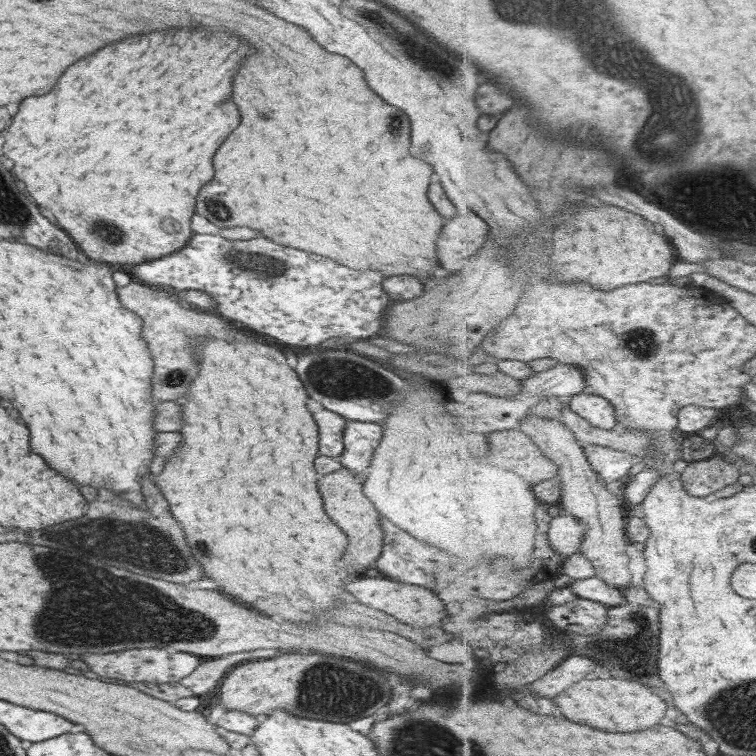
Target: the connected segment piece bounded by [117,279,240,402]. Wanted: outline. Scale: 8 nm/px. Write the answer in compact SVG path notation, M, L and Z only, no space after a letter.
M132 279L127 285L117 288L117 296L123 308L135 312L142 320L140 337L146 342L155 366L155 382L151 382L155 402L175 401L187 392L193 376L197 376L197 360L193 360L191 352L195 342L189 338L208 336L210 339L233 340L240 335L238 329L221 316L197 309L175 297L168 289L153 288Z

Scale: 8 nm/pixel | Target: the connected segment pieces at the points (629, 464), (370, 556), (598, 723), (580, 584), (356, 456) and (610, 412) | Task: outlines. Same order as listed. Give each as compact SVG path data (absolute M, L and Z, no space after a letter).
M584 444L583 447L587 458L605 484L628 479L629 470L633 468L633 464L638 460L626 450L621 451L596 444Z
M325 494L325 512L329 514L329 518L347 534L347 556L355 558L355 560L361 560L365 562L365 566L369 566L381 552L381 540L383 540L383 532L379 528L379 522L385 522L385 520L379 520L382 518L379 516L379 512L374 509L374 506L367 502L367 497L365 498L339 498L337 494Z
M623 678L583 679L554 699L560 714L573 722L589 724L605 732L637 732L661 725L667 716L667 702L661 699L654 688Z
M599 576L585 578L585 580L574 580L571 582L571 589L580 599L592 600L601 604L612 606L627 605L627 599L619 590Z
M348 421L342 434L343 450L337 460L354 475L364 475L381 437L380 423Z
M596 393L575 394L568 399L570 408L579 416L588 420L593 426L611 430L617 424L616 409L603 396Z

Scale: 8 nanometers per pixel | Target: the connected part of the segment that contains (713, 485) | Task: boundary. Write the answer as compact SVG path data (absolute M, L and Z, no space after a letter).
M723 452L705 460L690 462L681 472L683 488L689 496L704 497L729 484L737 484L741 469L723 460Z

